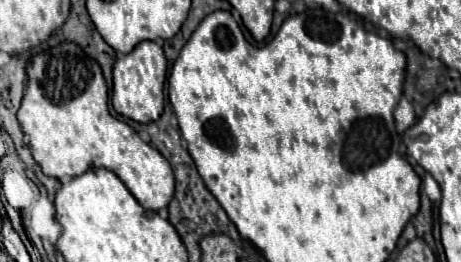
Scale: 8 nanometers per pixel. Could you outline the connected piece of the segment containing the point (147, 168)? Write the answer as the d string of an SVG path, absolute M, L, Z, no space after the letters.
M61 42L51 50L35 54L31 58L31 64L27 66L27 88L17 112L23 132L29 136L33 158L39 162L47 176L55 178L79 176L91 166L115 170L115 174L119 174L119 178L127 182L127 188L131 190L131 194L135 194L135 198L139 198L139 202L143 202L143 206L151 206L151 210L165 208L171 202L171 194L175 188L175 178L169 162L159 154L159 150L143 142L127 122L109 114L107 98L107 84L99 62L87 56L79 44Z

